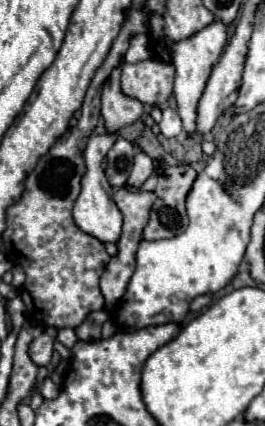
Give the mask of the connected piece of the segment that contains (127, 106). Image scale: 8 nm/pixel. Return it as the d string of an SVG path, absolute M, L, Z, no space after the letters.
M119 66L113 68L101 92L100 113L105 118L105 126L109 132L117 132L119 128L135 122L137 118L141 118L141 112L143 112L143 106L139 100L129 98L121 92L119 74L121 74L121 68Z

